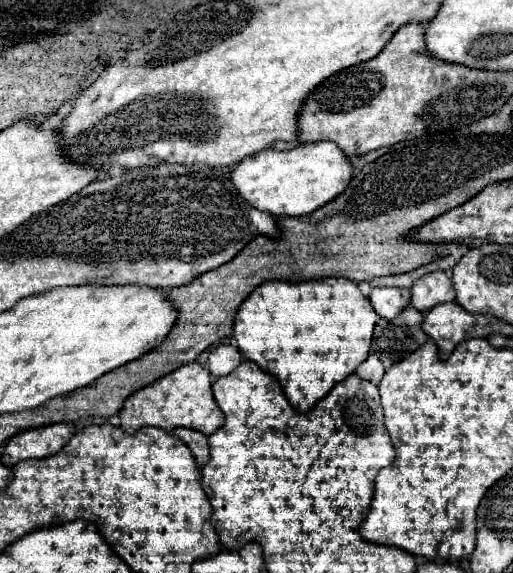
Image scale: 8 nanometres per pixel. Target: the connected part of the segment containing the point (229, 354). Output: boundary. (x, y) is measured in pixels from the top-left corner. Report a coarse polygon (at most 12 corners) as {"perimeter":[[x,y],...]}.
{"perimeter":[[234,345],[210,351],[208,371],[214,377],[232,373],[242,361]]}

